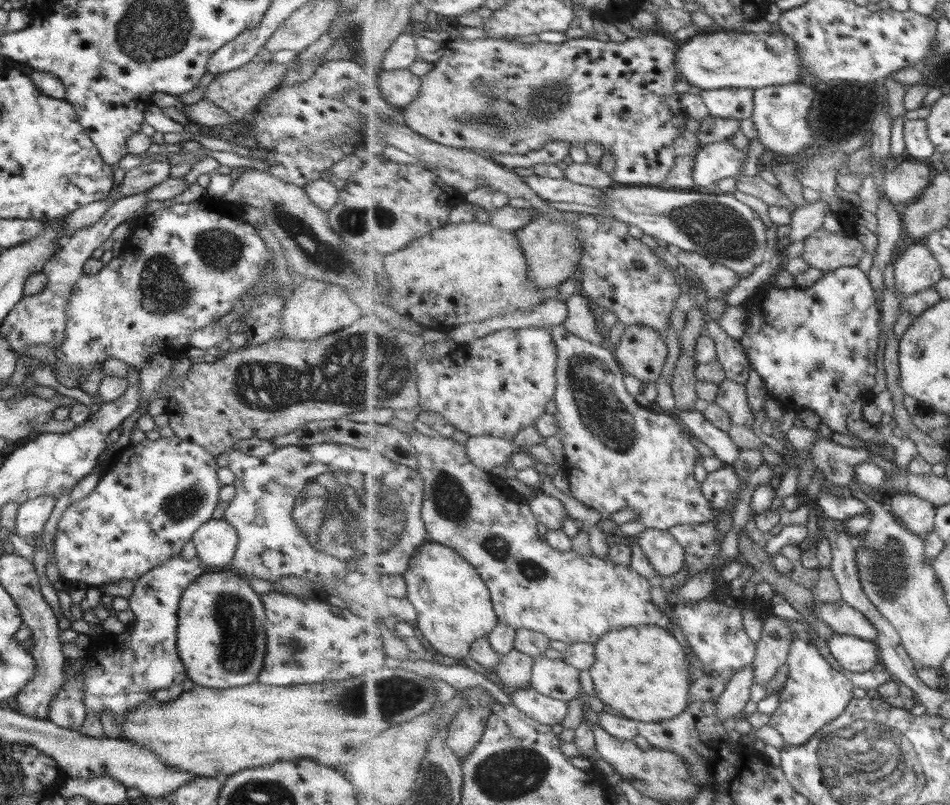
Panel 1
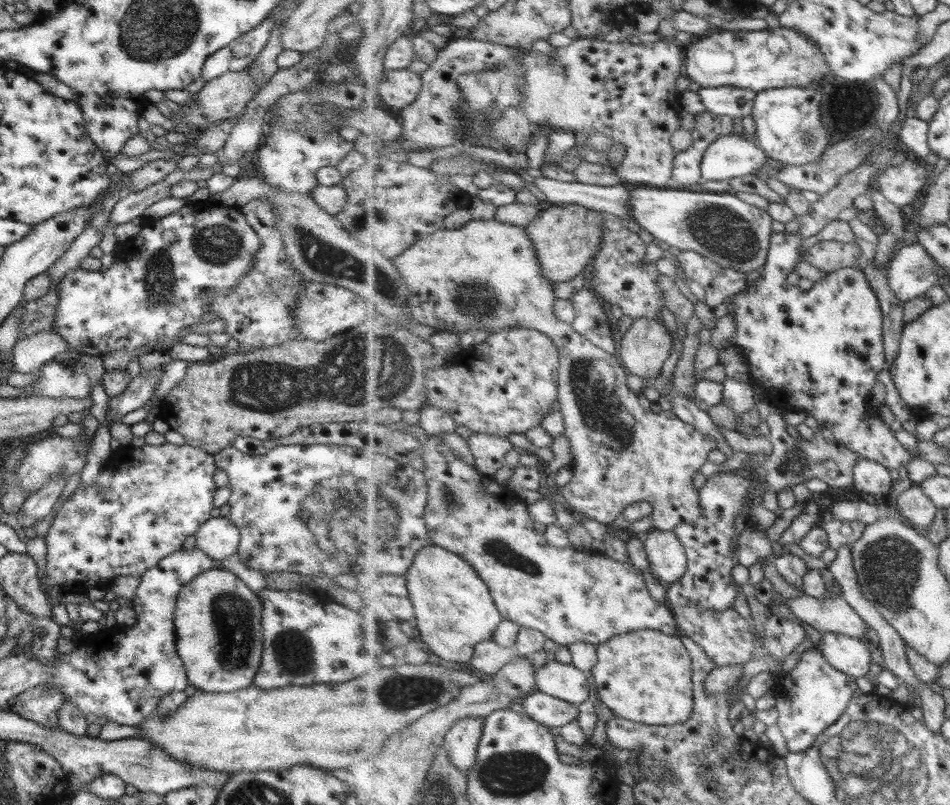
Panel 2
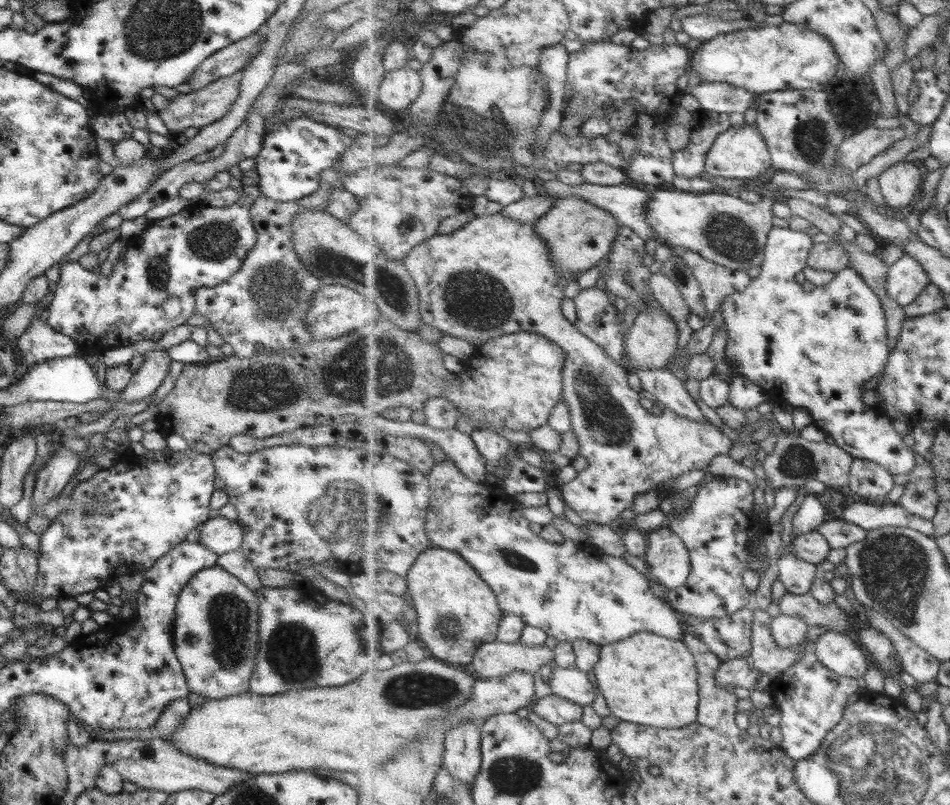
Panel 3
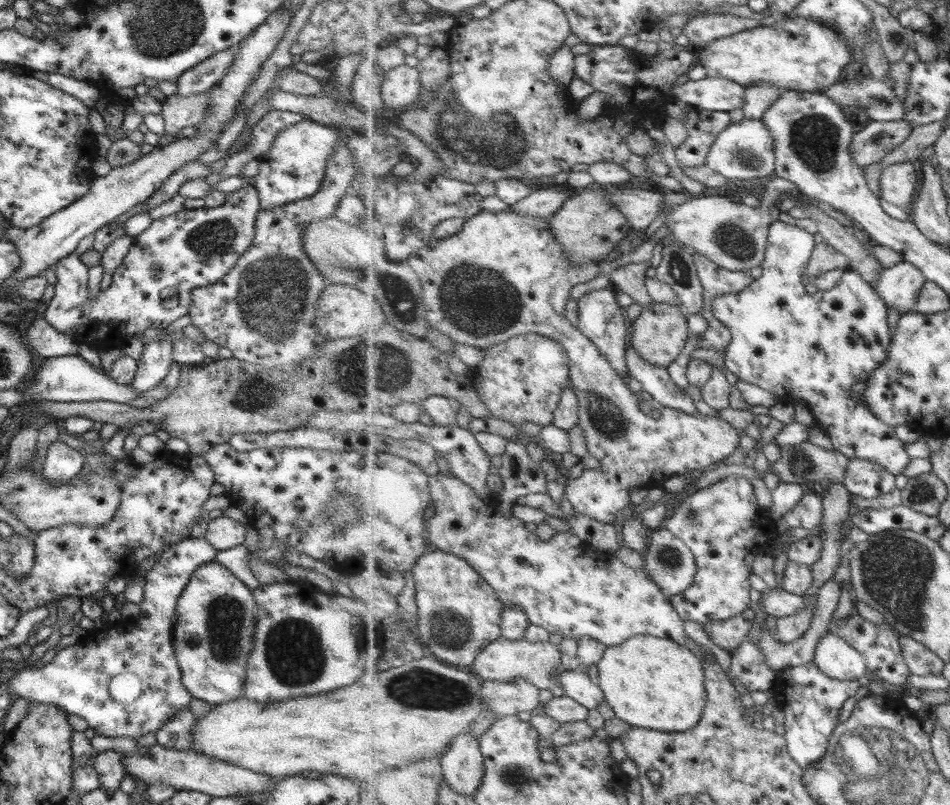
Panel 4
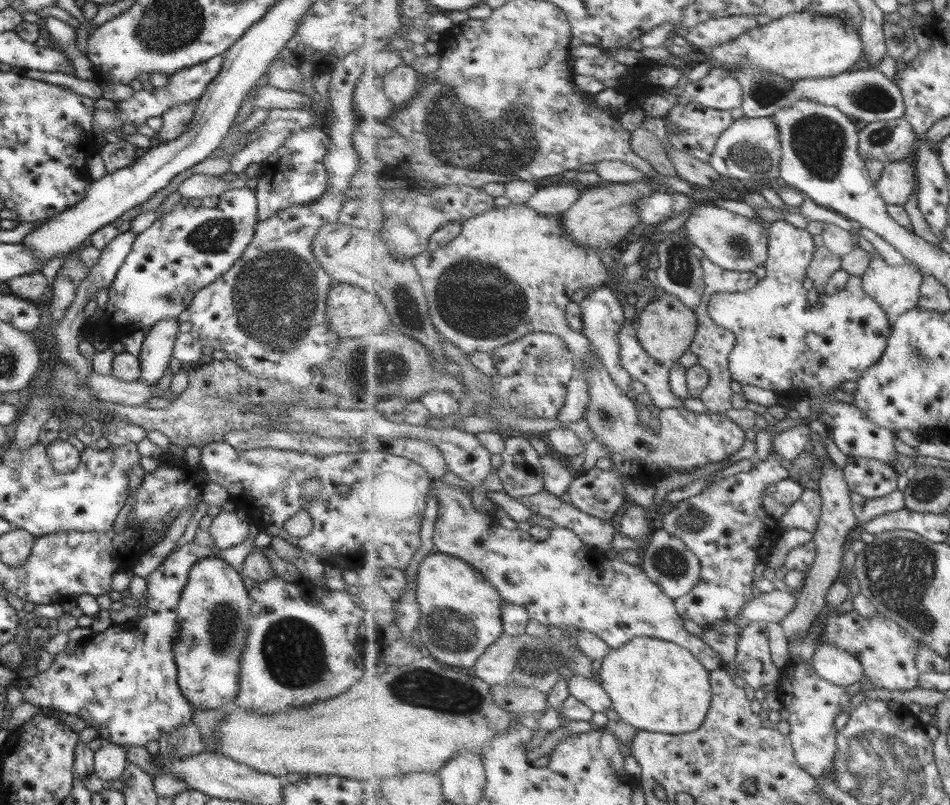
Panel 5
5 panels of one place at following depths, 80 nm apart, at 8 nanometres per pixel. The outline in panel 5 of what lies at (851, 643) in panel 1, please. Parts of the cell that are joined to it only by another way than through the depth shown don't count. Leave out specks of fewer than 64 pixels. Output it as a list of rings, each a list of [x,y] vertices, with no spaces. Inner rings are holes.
[[[821,641],[811,664],[823,679],[837,686],[851,686],[865,676],[859,658],[830,642]]]

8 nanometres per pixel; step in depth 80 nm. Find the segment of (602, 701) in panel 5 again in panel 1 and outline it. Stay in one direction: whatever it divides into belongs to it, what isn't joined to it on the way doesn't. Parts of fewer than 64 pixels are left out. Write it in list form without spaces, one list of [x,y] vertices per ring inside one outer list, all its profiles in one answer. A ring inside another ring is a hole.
[[[543,655],[535,657],[531,687],[545,696],[562,701],[575,700],[581,692],[581,672],[566,664],[563,659],[546,658]]]

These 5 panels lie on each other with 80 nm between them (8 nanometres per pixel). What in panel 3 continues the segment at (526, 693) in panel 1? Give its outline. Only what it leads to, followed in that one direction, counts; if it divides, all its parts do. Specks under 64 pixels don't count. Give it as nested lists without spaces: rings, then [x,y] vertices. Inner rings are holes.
[[[552,693],[551,695],[537,698],[529,711],[539,719],[558,727],[568,722],[581,721],[584,707],[572,700],[567,700]]]

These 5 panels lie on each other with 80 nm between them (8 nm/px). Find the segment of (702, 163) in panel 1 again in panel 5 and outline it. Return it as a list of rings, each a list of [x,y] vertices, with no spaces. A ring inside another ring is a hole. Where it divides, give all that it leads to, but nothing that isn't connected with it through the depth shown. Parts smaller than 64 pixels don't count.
[[[743,117],[734,120],[734,124],[721,134],[709,164],[719,175],[740,179],[749,193],[752,193],[761,192],[762,188],[755,180],[772,188],[783,183],[780,173],[781,161],[781,137],[773,117]]]

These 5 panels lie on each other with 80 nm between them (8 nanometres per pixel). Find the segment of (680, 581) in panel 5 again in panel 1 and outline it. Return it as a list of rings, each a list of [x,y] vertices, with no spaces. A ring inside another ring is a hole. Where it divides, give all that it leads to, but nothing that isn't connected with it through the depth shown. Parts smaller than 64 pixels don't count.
[[[648,529],[635,541],[647,554],[647,558],[659,575],[673,576],[686,567],[684,547],[671,536],[671,532]]]

